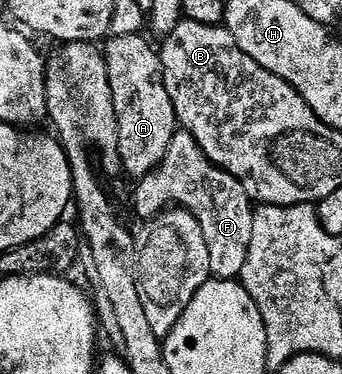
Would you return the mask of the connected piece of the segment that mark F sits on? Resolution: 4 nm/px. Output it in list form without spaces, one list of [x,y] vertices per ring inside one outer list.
[[[185,130],[175,132],[172,138],[172,146],[168,146],[168,154],[160,162],[160,166],[141,177],[137,181],[138,189],[134,192],[134,212],[139,216],[139,221],[153,220],[161,212],[167,211],[171,206],[186,209],[191,212],[200,224],[200,230],[204,234],[204,242],[208,244],[210,255],[211,273],[219,280],[233,280],[241,277],[244,270],[244,262],[248,258],[248,246],[252,242],[252,222],[256,211],[250,195],[244,190],[244,186],[232,174],[228,174],[223,168],[217,168],[204,154],[204,150],[196,142],[193,135]]]

